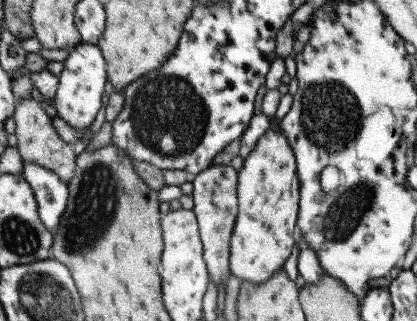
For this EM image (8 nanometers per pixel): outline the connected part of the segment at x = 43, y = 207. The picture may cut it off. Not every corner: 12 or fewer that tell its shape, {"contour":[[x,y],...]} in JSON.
{"contour":[[24,163],[41,222],[54,230],[68,205],[68,183]]}

